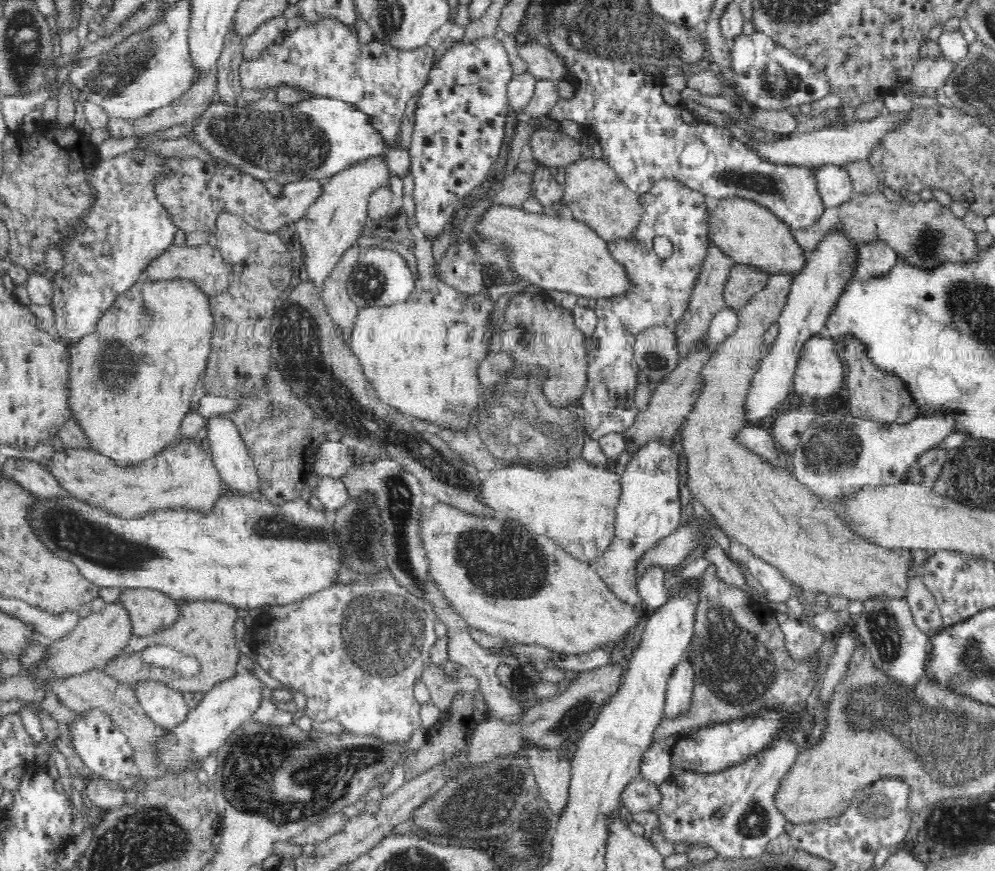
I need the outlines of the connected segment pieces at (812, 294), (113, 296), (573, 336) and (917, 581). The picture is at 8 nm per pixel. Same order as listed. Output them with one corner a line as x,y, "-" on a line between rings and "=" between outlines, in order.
832,232
818,243
806,266
793,277
786,306
777,320
777,339
767,347
760,367
747,394
745,402
746,424
759,425
760,422
776,413
777,408
792,398
793,377
800,360
804,343
814,335
830,338
828,320
838,306
838,300
853,275
856,265
856,251
839,232
=
129,150
127,152
116,155
116,157
111,158
110,160
100,159
97,167
92,170
87,176
87,185
91,193
89,194
89,205
87,206
87,211
83,215
80,215
68,228
63,236
63,239
60,240
60,250
62,256
64,256
64,268
58,270
52,278
52,288
53,288
53,297
51,300
51,307
55,312
55,321
56,329
60,333
62,341
67,345
76,345
80,342
80,339
83,339
84,336
95,331
96,323
98,319
115,303
115,300
119,298
120,295
125,293
129,288
132,288
134,284
138,281
145,278
145,273
147,268
154,262
158,260
159,256
163,252
173,245
174,237
177,228
174,226
174,223
170,220
168,213
165,212
164,208
161,207
161,204
156,200
155,192
153,189
152,179
156,175
161,175
164,172
164,160
162,157
157,156
157,154
147,154
147,152
137,152
136,150
=
540,295
513,296
504,310
503,321
500,323
501,348
510,351
520,365
532,370
544,366
548,368
549,380
545,383
545,393
553,407
573,407
579,404
587,384
588,336
578,329
573,311
564,309
553,300
544,300
=
914,566
914,570
910,573
912,573
912,578
910,578
906,601
915,625
926,634
926,637
930,638
935,636
936,632
944,630
946,623
942,619
942,613
934,595
926,588
921,579
921,568

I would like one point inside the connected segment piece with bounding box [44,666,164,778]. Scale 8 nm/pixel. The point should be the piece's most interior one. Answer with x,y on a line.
95,688

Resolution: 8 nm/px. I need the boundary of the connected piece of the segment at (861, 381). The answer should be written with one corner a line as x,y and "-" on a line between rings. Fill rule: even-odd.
852,332
844,333
840,336
843,342
844,364
848,368
848,378
846,378
846,388
850,393
850,410
852,415
859,417
862,420
880,421
882,424
898,422
910,422
916,418
918,403
914,396
909,392
907,385
901,377
894,372
887,372
880,369
874,361
871,360
868,354
868,345
-
906,407
906,414
899,414

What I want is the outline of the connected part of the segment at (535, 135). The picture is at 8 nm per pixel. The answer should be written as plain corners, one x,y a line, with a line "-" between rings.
544,127
532,132
530,148
538,163
552,168
568,168
582,160
584,152
578,139
560,135

